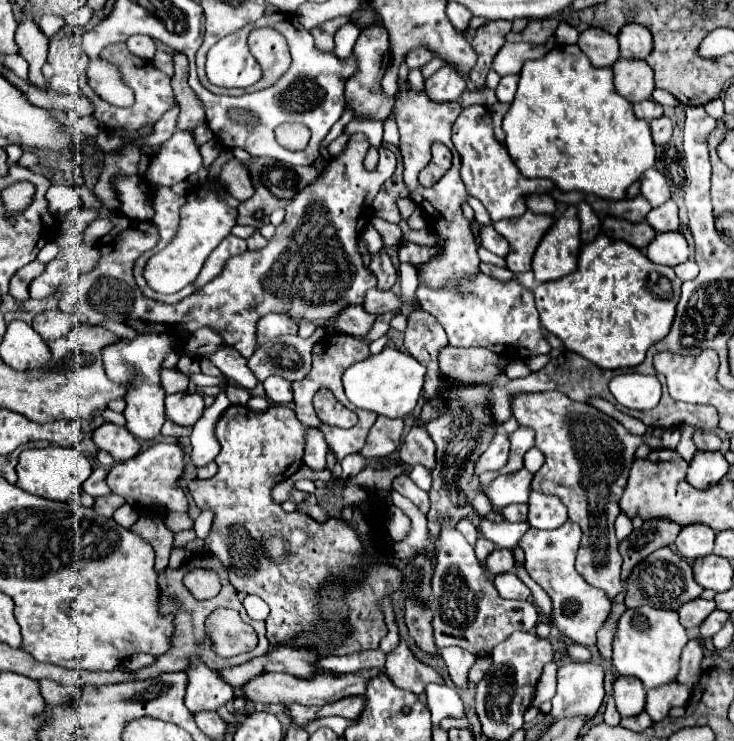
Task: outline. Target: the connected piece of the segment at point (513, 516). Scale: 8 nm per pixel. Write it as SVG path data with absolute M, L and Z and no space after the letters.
M510 504L510 506L504 506L498 510L504 520L508 522L524 522L526 520L526 514L528 514L528 506L526 504Z

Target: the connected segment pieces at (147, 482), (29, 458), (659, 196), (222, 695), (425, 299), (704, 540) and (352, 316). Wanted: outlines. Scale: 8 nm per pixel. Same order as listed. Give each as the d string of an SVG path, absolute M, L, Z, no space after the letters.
M160 442L126 462L116 462L110 468L106 482L114 494L120 494L134 508L148 508L148 510L156 508L156 512L160 514L168 510L188 512L188 498L178 486L178 480L184 470L182 458L184 458L184 450L178 442L168 442L168 444Z
M48 446L48 448L32 448L32 450L22 450L18 466L18 486L34 496L48 498L48 500L58 500L58 502L68 502L78 498L82 484L86 478L92 474L92 466L88 458L78 450L78 448L60 448L60 446Z
M650 168L644 172L644 176L640 180L640 194L652 206L662 206L670 198L670 186L656 168Z
M192 664L186 674L190 678L186 690L186 708L192 716L204 710L214 712L234 698L234 690L206 664Z
M482 272L476 276L464 278L458 286L448 286L432 290L418 284L416 296L422 304L422 310L430 312L444 326L452 346L506 346L506 348L526 348L532 354L548 354L550 344L542 334L538 310L534 306L532 290L524 288L516 278L500 282Z
M704 524L684 526L676 538L676 548L684 558L704 558L712 554L716 532Z
M348 306L340 312L340 316L334 320L330 328L338 328L340 332L352 334L352 336L366 336L370 328L374 326L376 316L370 312L364 312L362 306Z

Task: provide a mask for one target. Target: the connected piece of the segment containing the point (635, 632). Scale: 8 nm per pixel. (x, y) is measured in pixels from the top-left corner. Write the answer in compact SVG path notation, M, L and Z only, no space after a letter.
M640 606L626 610L618 620L618 630L614 636L612 664L620 676L634 676L642 680L644 688L658 688L676 680L680 652L688 642L686 630L678 622L678 612L658 610L652 606Z

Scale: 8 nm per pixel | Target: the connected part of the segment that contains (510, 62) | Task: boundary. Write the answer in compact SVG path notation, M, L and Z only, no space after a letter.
M506 42L498 54L494 56L494 64L492 68L496 70L496 74L500 76L508 76L508 74L518 74L522 64L526 60L536 60L536 58L542 58L544 54L548 52L546 46L540 46L540 44L528 44L528 42L518 42L518 44L512 44L512 42Z

